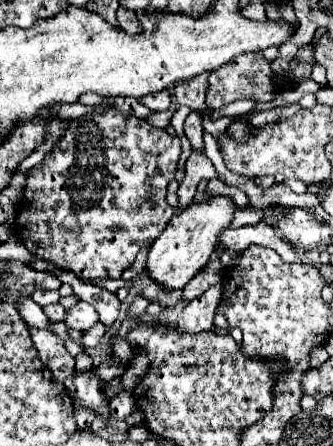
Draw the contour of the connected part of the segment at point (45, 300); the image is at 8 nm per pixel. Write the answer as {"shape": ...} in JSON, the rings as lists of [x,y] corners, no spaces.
{"shape":[[[35,291],[31,295],[31,299],[39,305],[39,307],[45,307],[45,305],[51,305],[51,303],[59,303],[59,293],[57,291]]]}

